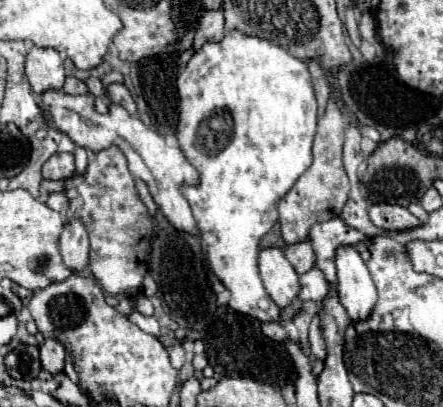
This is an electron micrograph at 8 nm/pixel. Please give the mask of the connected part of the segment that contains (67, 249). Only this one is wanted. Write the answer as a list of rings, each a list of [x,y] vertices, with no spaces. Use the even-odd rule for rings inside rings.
[[[76,218],[64,220],[64,230],[60,234],[60,254],[64,258],[64,264],[72,272],[80,272],[88,264],[88,252],[90,240],[86,226]]]

